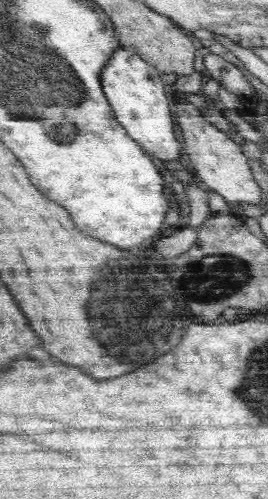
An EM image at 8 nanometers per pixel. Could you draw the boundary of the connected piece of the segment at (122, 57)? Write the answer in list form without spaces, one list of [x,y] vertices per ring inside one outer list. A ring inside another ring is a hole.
[[[118,49],[102,74],[103,92],[106,94],[116,119],[125,127],[127,134],[135,139],[149,155],[162,161],[182,159],[184,150],[174,131],[172,100],[165,83],[160,78],[161,72],[151,63],[130,49]]]

